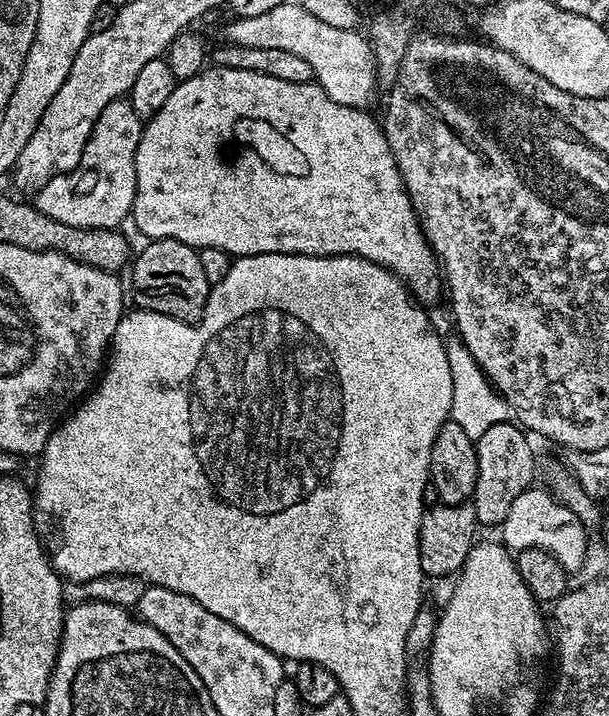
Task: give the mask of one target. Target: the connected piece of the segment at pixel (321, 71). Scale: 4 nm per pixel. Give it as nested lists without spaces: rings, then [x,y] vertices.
[[[282,2],[274,10],[266,10],[266,14],[254,14],[254,18],[236,16],[225,26],[222,40],[257,50],[286,50],[304,59],[310,65],[315,83],[342,106],[367,109],[376,96],[376,56],[367,35],[360,30],[330,26],[314,18],[303,3]]]

